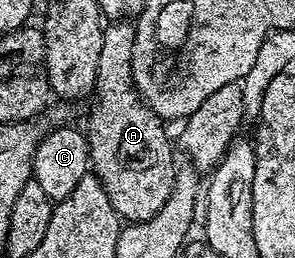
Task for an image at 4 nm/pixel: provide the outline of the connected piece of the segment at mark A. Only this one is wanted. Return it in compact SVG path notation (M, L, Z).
M113 21L105 27L95 88L97 100L89 113L87 130L92 174L107 189L111 205L129 225L151 221L167 205L179 170L179 164L173 160L175 143L165 132L166 124L149 108L133 84L136 32L136 26L129 21Z

